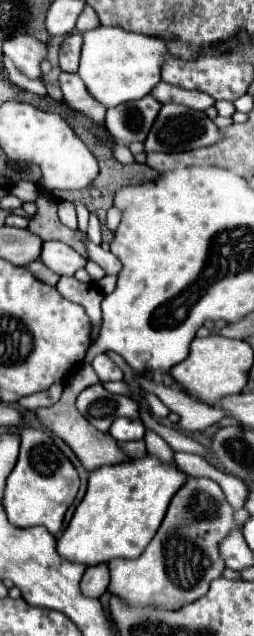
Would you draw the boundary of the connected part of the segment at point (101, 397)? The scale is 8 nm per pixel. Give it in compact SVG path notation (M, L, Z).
M101 384L89 386L77 396L77 410L101 432L107 432L119 416L139 418L139 406L131 398L111 394Z

